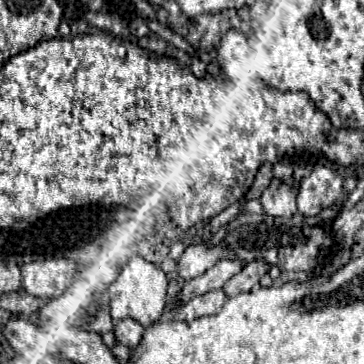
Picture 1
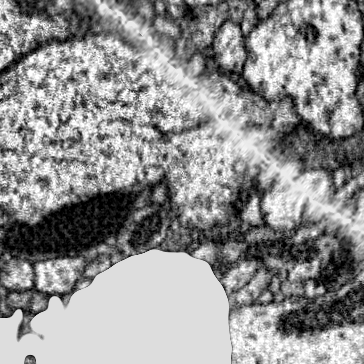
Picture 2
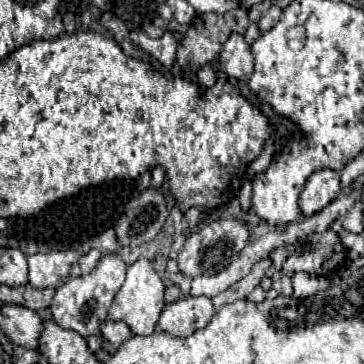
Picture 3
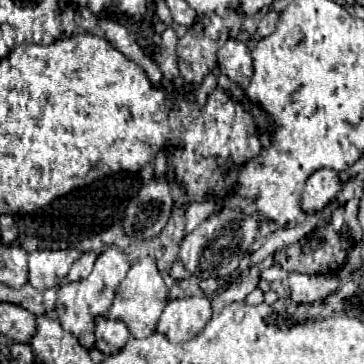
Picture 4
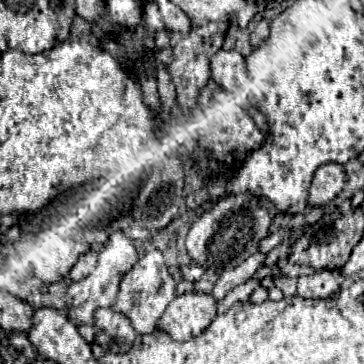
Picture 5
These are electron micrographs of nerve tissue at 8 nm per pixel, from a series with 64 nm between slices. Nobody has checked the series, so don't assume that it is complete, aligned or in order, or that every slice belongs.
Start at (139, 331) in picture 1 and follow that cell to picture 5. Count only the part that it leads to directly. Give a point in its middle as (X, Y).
(114, 332)

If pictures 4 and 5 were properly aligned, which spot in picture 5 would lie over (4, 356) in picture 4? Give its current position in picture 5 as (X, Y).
(10, 351)

